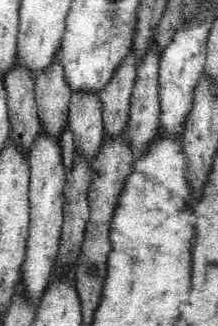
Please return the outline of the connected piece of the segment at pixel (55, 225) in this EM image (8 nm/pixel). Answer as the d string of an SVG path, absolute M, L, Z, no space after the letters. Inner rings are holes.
M40 127L35 138L36 142L33 144L27 160L30 164L28 190L30 227L28 239L26 240L26 259L22 264L22 281L25 285L26 298L30 300L33 308L37 308L37 304L41 303L41 298L43 298L45 290L48 288L49 278L53 274L53 268L55 268L56 259L58 258L64 216L62 204L66 183L60 140L54 138L54 136L45 135Z

